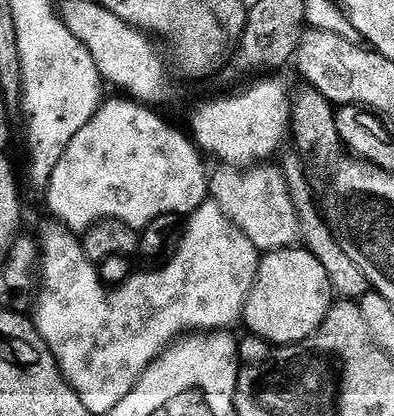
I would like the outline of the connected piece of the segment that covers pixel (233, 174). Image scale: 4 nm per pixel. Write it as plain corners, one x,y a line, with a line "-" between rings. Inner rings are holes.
255,162
249,166
219,163
214,167
218,168
211,167
208,172
209,199
228,214
232,223
244,230
244,238
248,238
259,253
289,248
299,239
296,206
292,206
281,167
274,165
273,168
270,162

